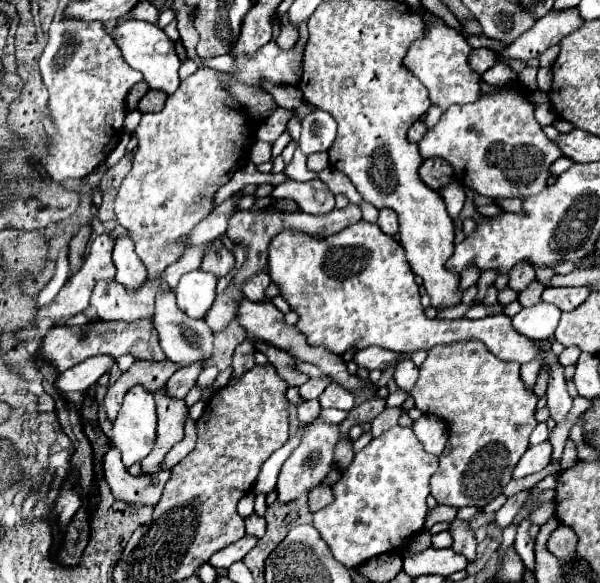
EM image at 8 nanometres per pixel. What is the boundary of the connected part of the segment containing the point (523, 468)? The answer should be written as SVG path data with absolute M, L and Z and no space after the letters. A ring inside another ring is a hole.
M550 441L528 447L526 453L520 457L516 469L514 469L514 479L526 477L526 475L536 473L536 471L542 471L550 463L550 459L552 459L552 445L550 445Z

